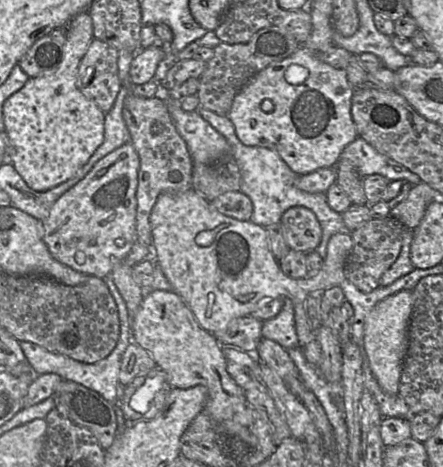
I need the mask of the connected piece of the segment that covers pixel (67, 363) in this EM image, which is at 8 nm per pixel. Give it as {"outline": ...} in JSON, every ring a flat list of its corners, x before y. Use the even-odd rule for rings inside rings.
{"outline":[[109,274,105,276,103,280,117,306,120,327,119,339,116,343,116,346,107,357,96,363,88,364,79,362,59,353,48,351,45,348,28,341,19,341,19,344,25,357,29,361,32,369,36,374,42,375,47,373,54,373,59,375,64,380,71,380,77,382,83,385,84,387,100,394,115,408,116,406,118,406,118,401,120,399,121,386,119,383,118,375,120,370,121,358,123,352,131,342,131,327,129,323,128,310,125,301,119,293,113,281,112,275]]}

